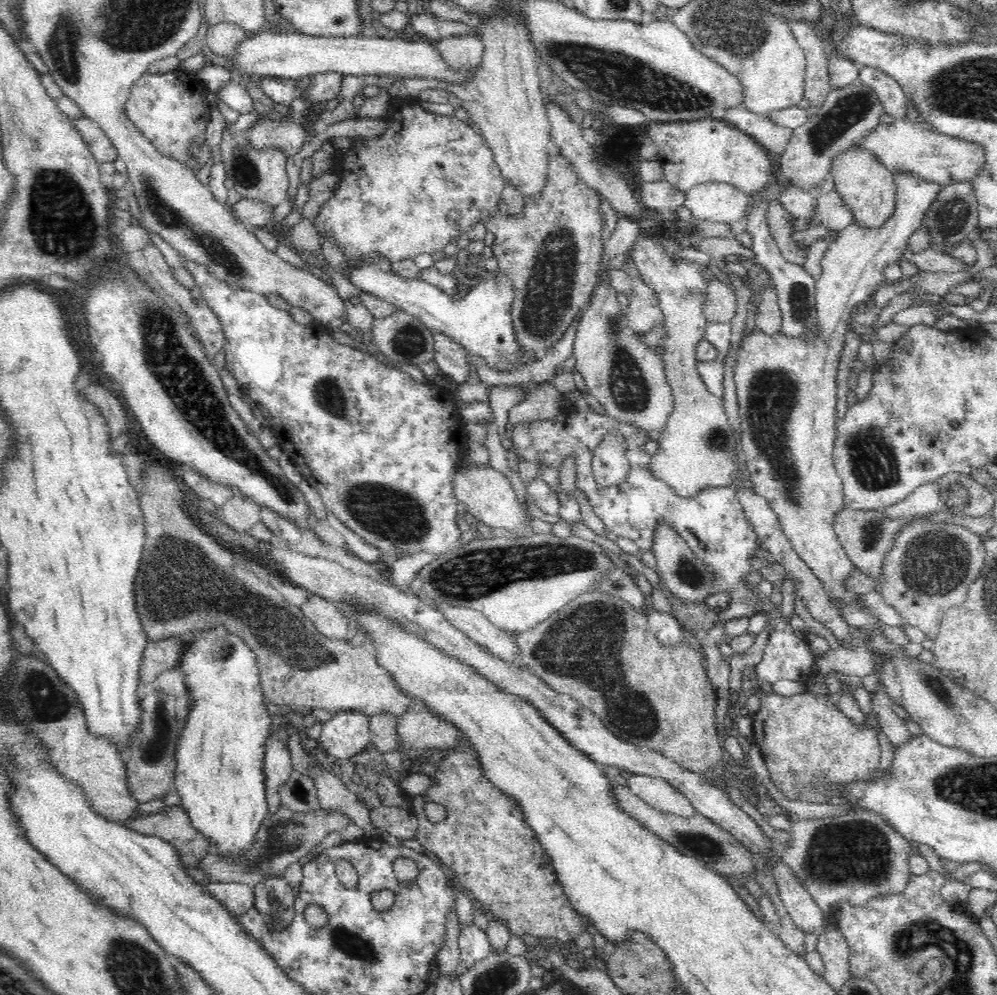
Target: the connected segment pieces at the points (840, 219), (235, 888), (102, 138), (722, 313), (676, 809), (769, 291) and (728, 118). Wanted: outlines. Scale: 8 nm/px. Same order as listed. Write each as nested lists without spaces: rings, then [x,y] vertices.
[[[835,189],[816,196],[820,224],[831,230],[842,230],[853,222],[852,211],[844,203],[842,196]]]
[[[210,881],[208,884],[200,884],[200,887],[204,891],[208,891],[212,895],[212,899],[216,899],[220,905],[224,905],[224,909],[236,918],[255,907],[255,888],[250,885],[238,882]]]
[[[81,117],[72,119],[71,123],[81,132],[98,163],[114,162],[117,159],[117,150],[112,141],[94,121]]]
[[[713,278],[708,284],[704,302],[704,320],[709,322],[730,322],[736,314],[736,295],[734,290]]]
[[[627,774],[627,785],[646,804],[660,812],[690,818],[697,813],[693,804],[676,787],[660,777]]]
[[[770,278],[770,286],[763,290],[759,301],[757,313],[755,314],[755,328],[768,336],[778,334],[782,324],[782,313],[778,302],[778,293]]]
[[[742,106],[727,108],[722,120],[750,135],[756,143],[767,149],[769,154],[782,154],[793,135],[791,128],[780,126],[770,117],[750,112]]]

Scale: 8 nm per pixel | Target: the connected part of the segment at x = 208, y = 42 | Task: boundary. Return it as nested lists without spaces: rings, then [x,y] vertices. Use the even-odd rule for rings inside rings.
[[[218,22],[208,27],[203,36],[206,49],[214,55],[232,59],[237,54],[238,44],[246,39],[246,32],[233,22]]]

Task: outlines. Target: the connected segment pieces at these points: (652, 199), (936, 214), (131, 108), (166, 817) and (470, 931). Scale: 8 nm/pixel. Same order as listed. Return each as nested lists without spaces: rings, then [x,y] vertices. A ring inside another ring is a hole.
[[[660,180],[660,182],[644,182],[641,184],[639,197],[643,200],[642,207],[652,209],[653,211],[662,212],[663,210],[676,211],[682,207],[685,202],[685,194],[674,188],[667,180]]]
[[[971,181],[942,185],[936,201],[928,207],[921,225],[925,226],[930,234],[929,247],[938,252],[943,253],[944,248],[966,242],[966,236],[979,226],[979,205],[974,197]]]
[[[172,70],[166,74],[144,74],[132,86],[124,106],[126,117],[148,138],[164,156],[187,164],[198,176],[204,177],[205,169],[194,161],[190,146],[204,144],[206,124],[210,120],[210,107],[204,103],[205,85],[197,76]]]
[[[182,805],[166,807],[163,811],[123,821],[130,830],[152,835],[170,842],[179,852],[180,862],[196,867],[208,853],[215,852],[215,844],[192,825]]]
[[[474,923],[460,924],[459,948],[463,970],[472,968],[476,962],[496,952],[490,945],[487,934]]]

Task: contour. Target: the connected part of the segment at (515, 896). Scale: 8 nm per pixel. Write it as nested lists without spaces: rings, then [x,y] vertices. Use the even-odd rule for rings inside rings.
[[[458,743],[455,748],[464,749],[454,749],[450,754],[446,754],[432,775],[435,783],[424,792],[424,796],[411,800],[411,808],[418,819],[415,839],[420,842],[425,852],[436,854],[441,862],[452,870],[459,887],[468,892],[470,897],[476,898],[482,905],[482,910],[488,912],[492,919],[504,922],[515,936],[524,938],[525,934],[529,934],[538,940],[549,937],[564,943],[574,941],[578,934],[586,932],[590,922],[588,917],[572,909],[568,897],[564,895],[564,890],[558,883],[549,856],[531,832],[513,798],[484,778],[481,762],[478,762],[475,752],[466,744],[460,746]],[[426,801],[442,804],[447,812],[446,818],[441,822],[431,822],[427,819],[424,814]]]

